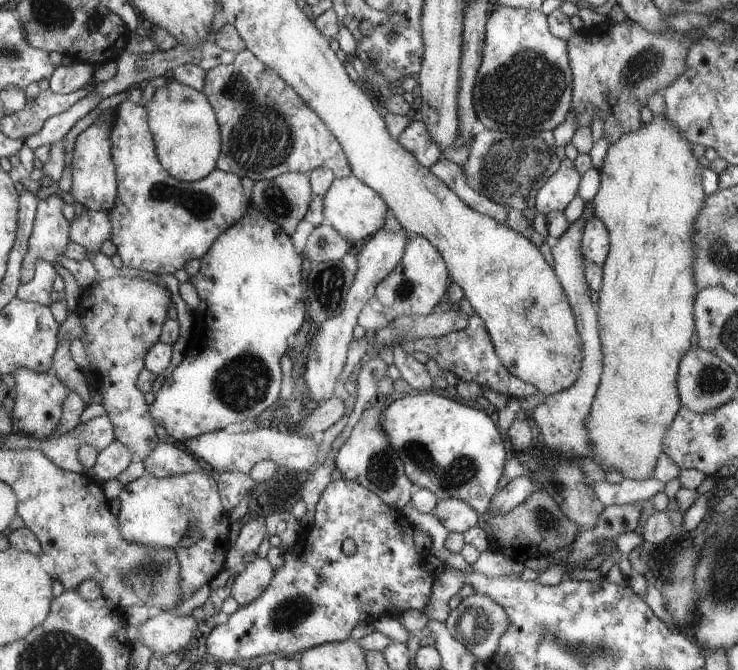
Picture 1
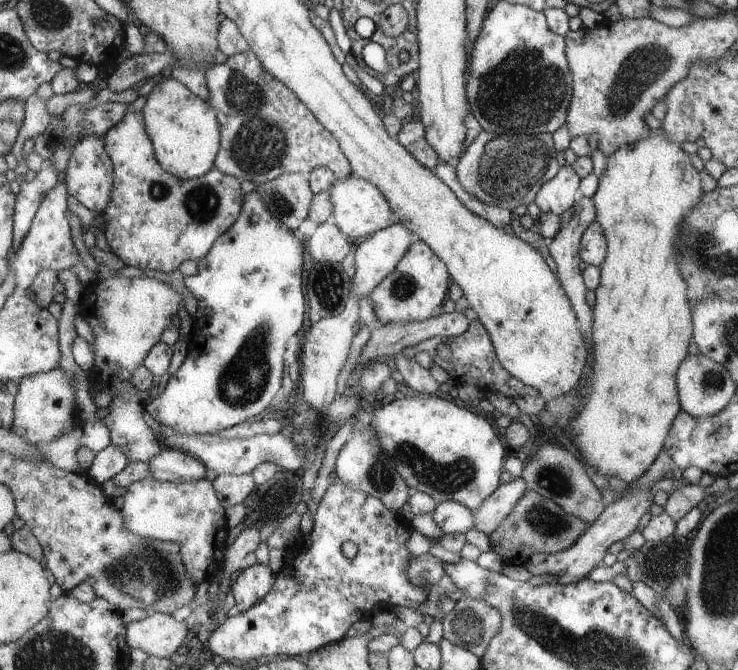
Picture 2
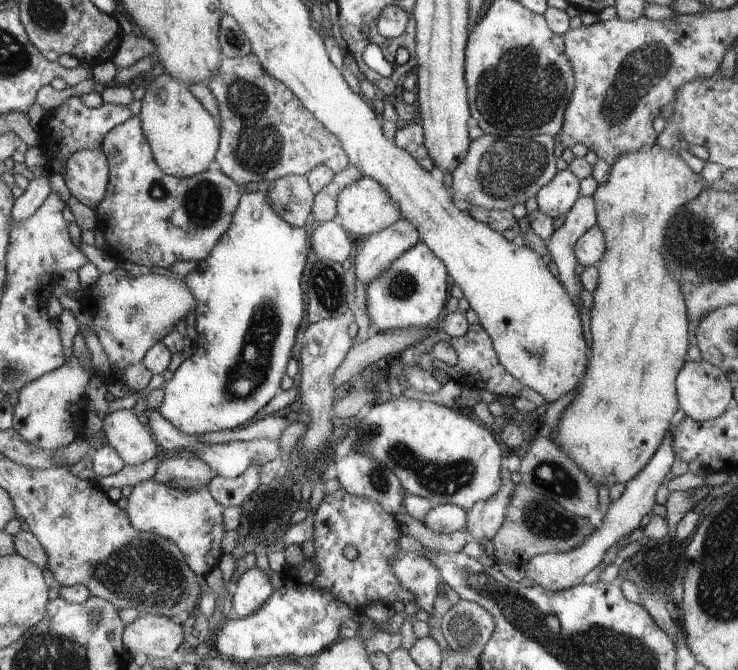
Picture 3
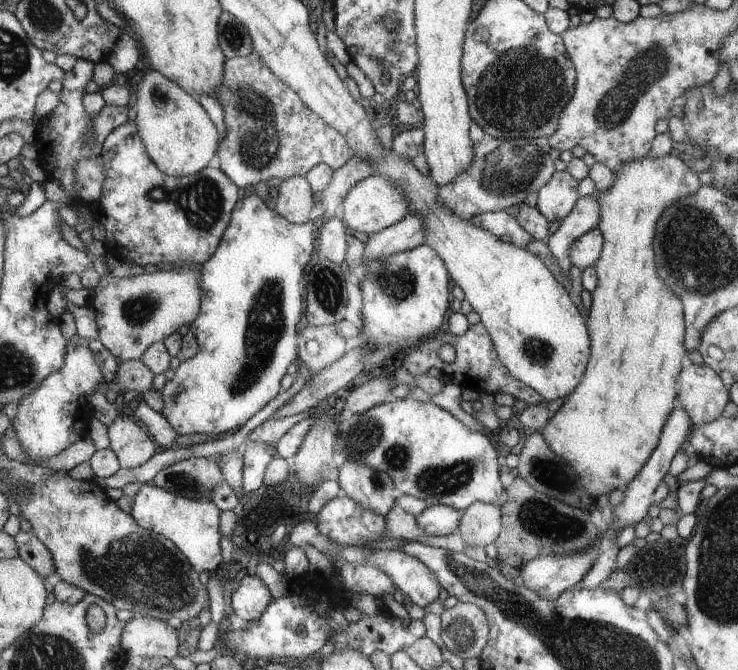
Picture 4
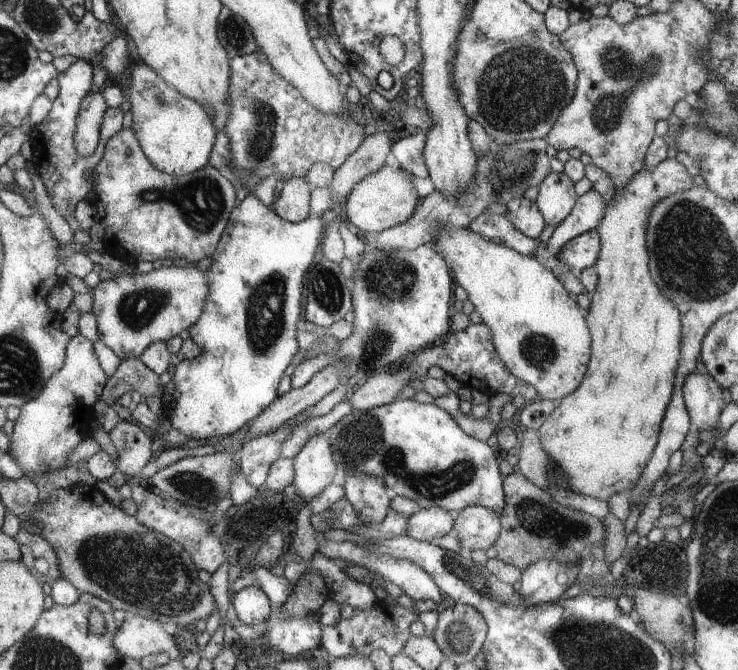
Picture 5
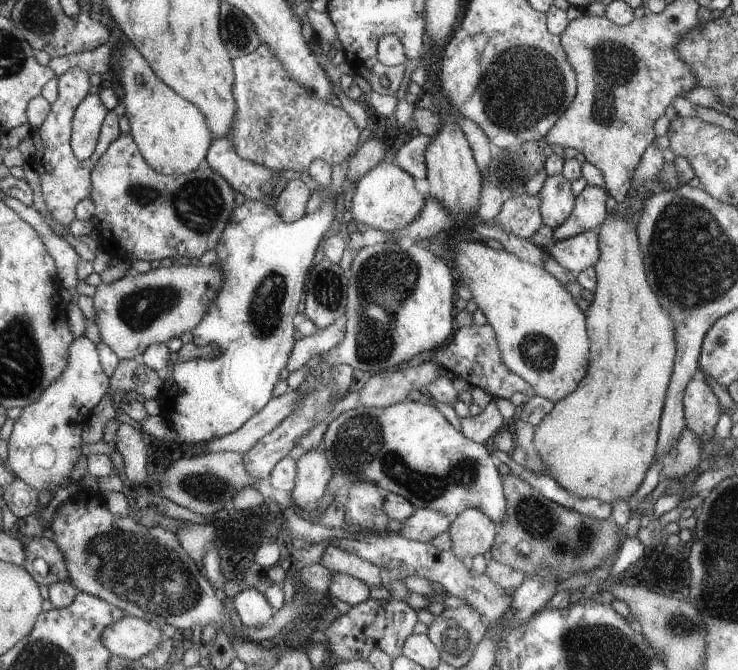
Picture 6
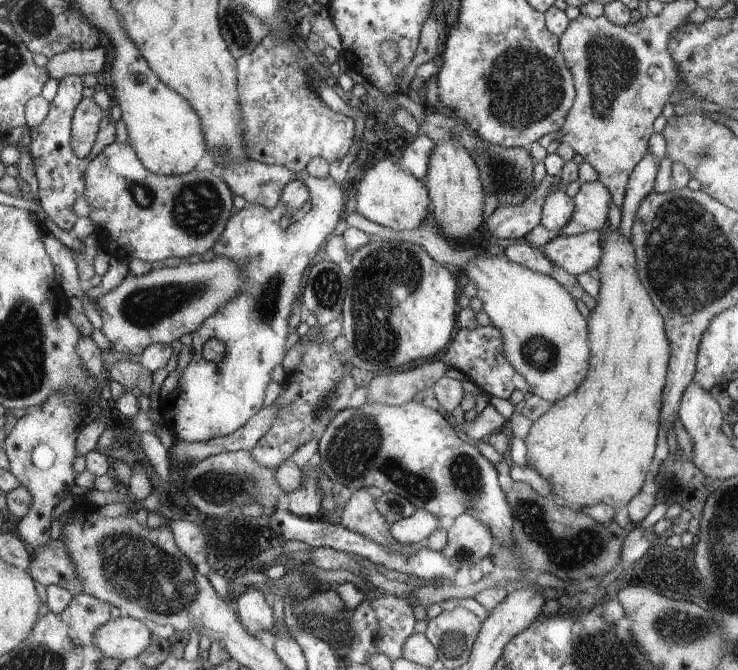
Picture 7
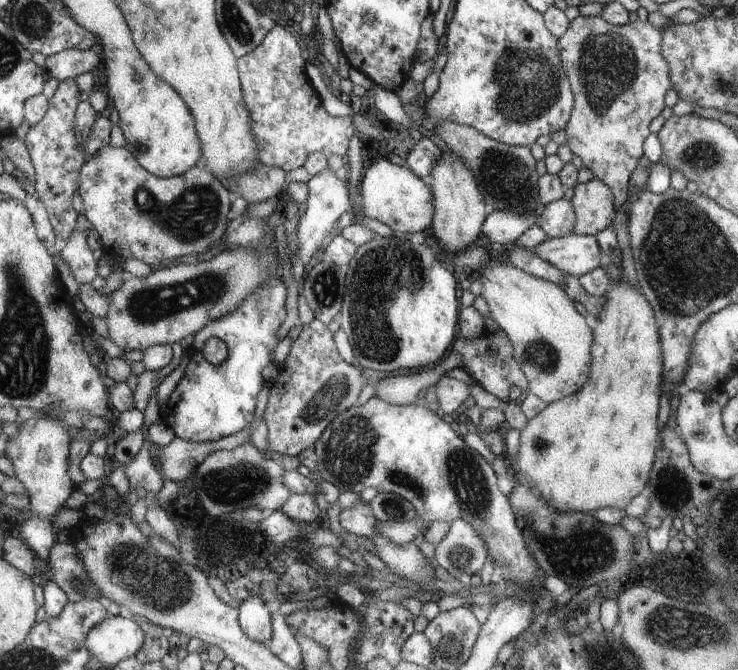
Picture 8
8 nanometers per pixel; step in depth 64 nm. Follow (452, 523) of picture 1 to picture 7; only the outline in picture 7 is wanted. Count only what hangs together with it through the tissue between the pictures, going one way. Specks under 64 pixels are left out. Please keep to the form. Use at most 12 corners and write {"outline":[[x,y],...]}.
{"outline":[[430,512],[390,523],[392,538],[415,545],[442,526]]}

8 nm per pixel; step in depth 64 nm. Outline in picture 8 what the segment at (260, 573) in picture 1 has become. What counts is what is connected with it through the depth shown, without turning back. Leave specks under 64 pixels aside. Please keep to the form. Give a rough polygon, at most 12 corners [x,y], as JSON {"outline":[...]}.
{"outline":[[260,596],[241,601],[240,626],[267,645],[271,613]]}

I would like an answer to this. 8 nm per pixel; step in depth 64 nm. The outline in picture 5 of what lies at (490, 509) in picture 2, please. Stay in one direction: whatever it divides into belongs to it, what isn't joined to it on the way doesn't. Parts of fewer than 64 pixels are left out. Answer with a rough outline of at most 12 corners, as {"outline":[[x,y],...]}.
{"outline":[[483,506],[459,511],[453,532],[462,553],[488,550],[501,517]]}

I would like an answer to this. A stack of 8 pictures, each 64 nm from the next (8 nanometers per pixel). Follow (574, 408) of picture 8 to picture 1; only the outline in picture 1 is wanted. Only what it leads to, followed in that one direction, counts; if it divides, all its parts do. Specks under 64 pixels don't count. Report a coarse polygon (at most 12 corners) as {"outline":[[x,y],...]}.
{"outline":[[608,147],[592,459],[646,480],[682,408],[702,166]]}

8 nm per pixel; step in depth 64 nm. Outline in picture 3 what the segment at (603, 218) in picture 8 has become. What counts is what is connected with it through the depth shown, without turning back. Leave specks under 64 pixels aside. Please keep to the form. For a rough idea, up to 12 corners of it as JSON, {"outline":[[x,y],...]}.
{"outline":[[580,196],[548,240],[559,281],[580,302],[575,245],[597,225],[593,196]]}

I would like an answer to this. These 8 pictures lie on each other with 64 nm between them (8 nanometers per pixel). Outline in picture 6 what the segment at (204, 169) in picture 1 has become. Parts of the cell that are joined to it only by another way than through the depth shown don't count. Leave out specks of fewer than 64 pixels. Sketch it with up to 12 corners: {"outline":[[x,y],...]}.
{"outline":[[119,38],[130,136],[158,174],[194,172],[212,131],[199,106]]}

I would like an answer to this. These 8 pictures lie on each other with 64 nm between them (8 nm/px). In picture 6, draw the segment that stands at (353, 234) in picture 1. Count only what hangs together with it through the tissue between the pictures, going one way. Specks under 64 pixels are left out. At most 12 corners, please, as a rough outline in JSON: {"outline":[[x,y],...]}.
{"outline":[[382,161],[356,183],[354,220],[400,230],[427,198],[407,171]]}

